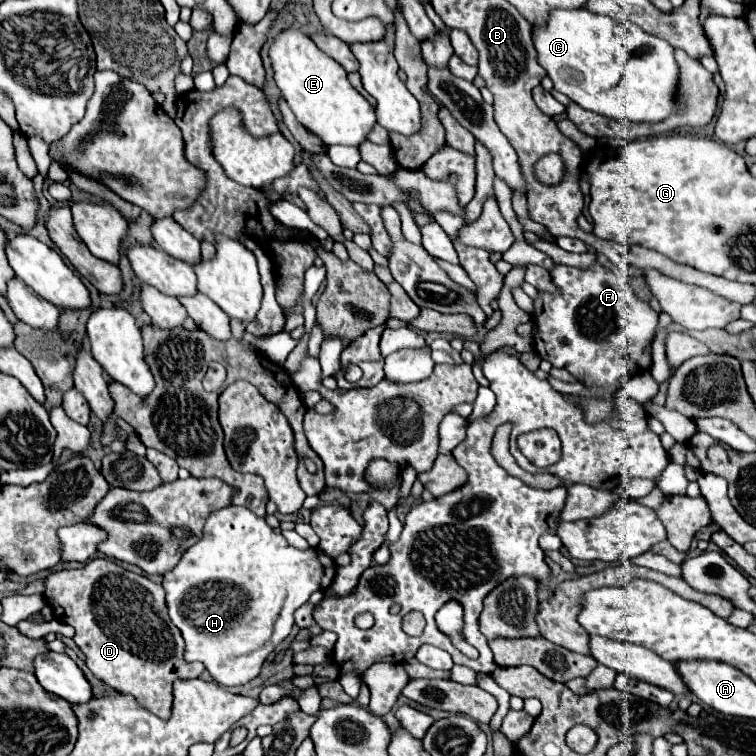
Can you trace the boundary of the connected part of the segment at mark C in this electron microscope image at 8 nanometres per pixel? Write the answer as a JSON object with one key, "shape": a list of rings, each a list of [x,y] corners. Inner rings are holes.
{"shape":[[[586,8],[576,10],[552,10],[544,24],[532,28],[534,48],[538,52],[538,64],[548,72],[554,88],[566,94],[572,102],[586,110],[598,112],[606,118],[628,122],[660,122],[676,110],[676,82],[678,66],[674,60],[674,48],[668,42],[640,30],[632,22],[618,24],[608,16],[594,14]]]}

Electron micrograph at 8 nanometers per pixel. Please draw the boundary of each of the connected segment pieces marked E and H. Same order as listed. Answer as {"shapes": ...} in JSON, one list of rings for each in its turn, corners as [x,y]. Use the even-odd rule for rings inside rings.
{"shapes":[[[[298,28],[282,30],[272,40],[268,54],[276,86],[300,124],[322,138],[328,146],[360,146],[368,138],[368,132],[376,124],[374,108],[350,86],[344,68],[334,58],[324,54],[304,32]]],[[[246,506],[216,510],[208,516],[202,532],[202,538],[182,556],[178,566],[162,576],[170,620],[184,636],[186,662],[202,662],[222,686],[242,686],[260,674],[268,654],[292,632],[294,612],[306,604],[314,592],[326,590],[332,584],[336,564],[320,548],[298,550],[290,546],[282,534],[274,532],[264,518]]]]}

